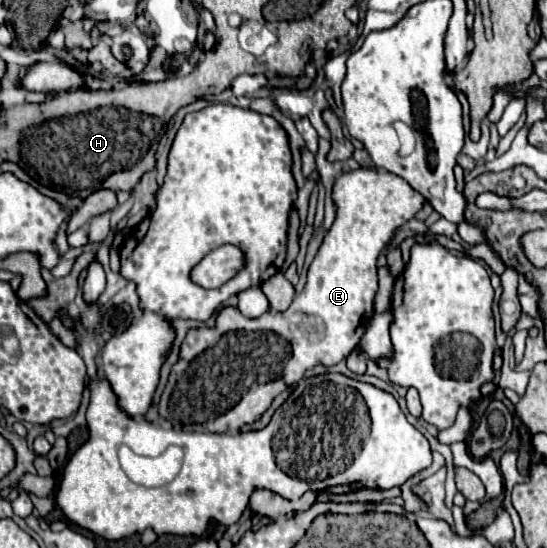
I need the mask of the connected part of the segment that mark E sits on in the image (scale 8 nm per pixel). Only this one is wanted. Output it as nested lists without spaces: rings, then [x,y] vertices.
[[[359,167],[343,173],[335,181],[333,203],[337,207],[335,223],[325,233],[323,243],[309,267],[305,289],[293,299],[289,309],[265,311],[265,315],[249,319],[241,315],[237,307],[227,305],[219,311],[215,327],[197,327],[187,331],[187,337],[179,349],[179,361],[171,367],[173,375],[169,375],[169,383],[159,401],[159,415],[167,419],[175,431],[235,433],[243,425],[259,419],[275,395],[285,391],[289,385],[299,383],[305,369],[311,369],[317,363],[331,367],[357,347],[373,315],[373,297],[377,291],[377,257],[393,237],[393,231],[413,219],[417,211],[421,211],[425,199],[399,175],[379,171],[375,167]]]

